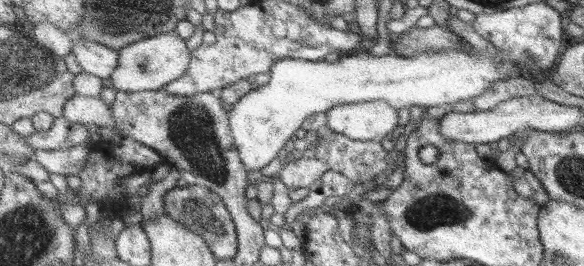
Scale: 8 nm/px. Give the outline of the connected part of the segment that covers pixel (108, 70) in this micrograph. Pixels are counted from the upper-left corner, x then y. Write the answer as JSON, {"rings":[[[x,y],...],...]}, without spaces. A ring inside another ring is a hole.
{"rings":[[[77,40],[73,53],[84,71],[102,79],[111,78],[119,67],[120,51],[93,40]]]}

